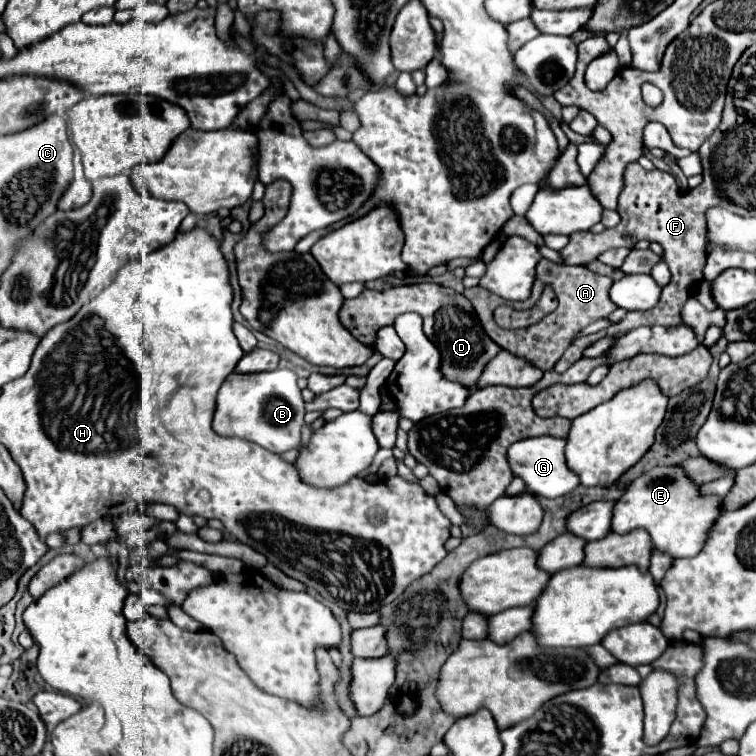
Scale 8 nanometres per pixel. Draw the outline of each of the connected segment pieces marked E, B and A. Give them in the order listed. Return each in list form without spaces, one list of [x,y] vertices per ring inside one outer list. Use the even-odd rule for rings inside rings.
[[[663,465],[645,471],[637,477],[625,495],[615,503],[613,511],[613,531],[629,533],[637,527],[649,531],[655,549],[671,553],[673,557],[693,557],[697,555],[707,537],[713,521],[723,513],[723,497],[701,495],[701,487],[679,465]]]
[[[289,369],[233,373],[217,393],[215,433],[225,437],[243,437],[273,453],[297,449],[301,445],[301,429],[305,425],[303,405],[305,401],[299,393],[297,375]]]
[[[541,259],[535,267],[535,281],[533,281],[533,289],[531,289],[531,297],[525,301],[505,301],[503,297],[497,297],[495,293],[483,289],[483,287],[471,287],[465,289],[463,295],[473,303],[473,309],[485,329],[485,333],[497,343],[501,345],[501,349],[513,353],[515,357],[521,357],[525,361],[529,361],[531,365],[535,365],[541,371],[549,371],[553,369],[553,365],[559,361],[559,357],[565,353],[565,349],[571,345],[571,339],[575,333],[579,333],[583,327],[587,327],[589,323],[607,317],[609,313],[615,311],[615,305],[609,299],[609,287],[613,285],[613,279],[597,275],[593,271],[589,271],[587,267],[565,267],[565,265],[557,265],[549,259]],[[545,285],[551,285],[555,295],[557,295],[557,309],[553,313],[549,313],[547,317],[543,317],[539,323],[525,327],[525,329],[511,329],[505,331],[501,329],[495,321],[493,321],[493,311],[499,305],[511,305],[513,309],[529,309],[535,305],[535,301],[539,301],[539,295],[543,291]]]

